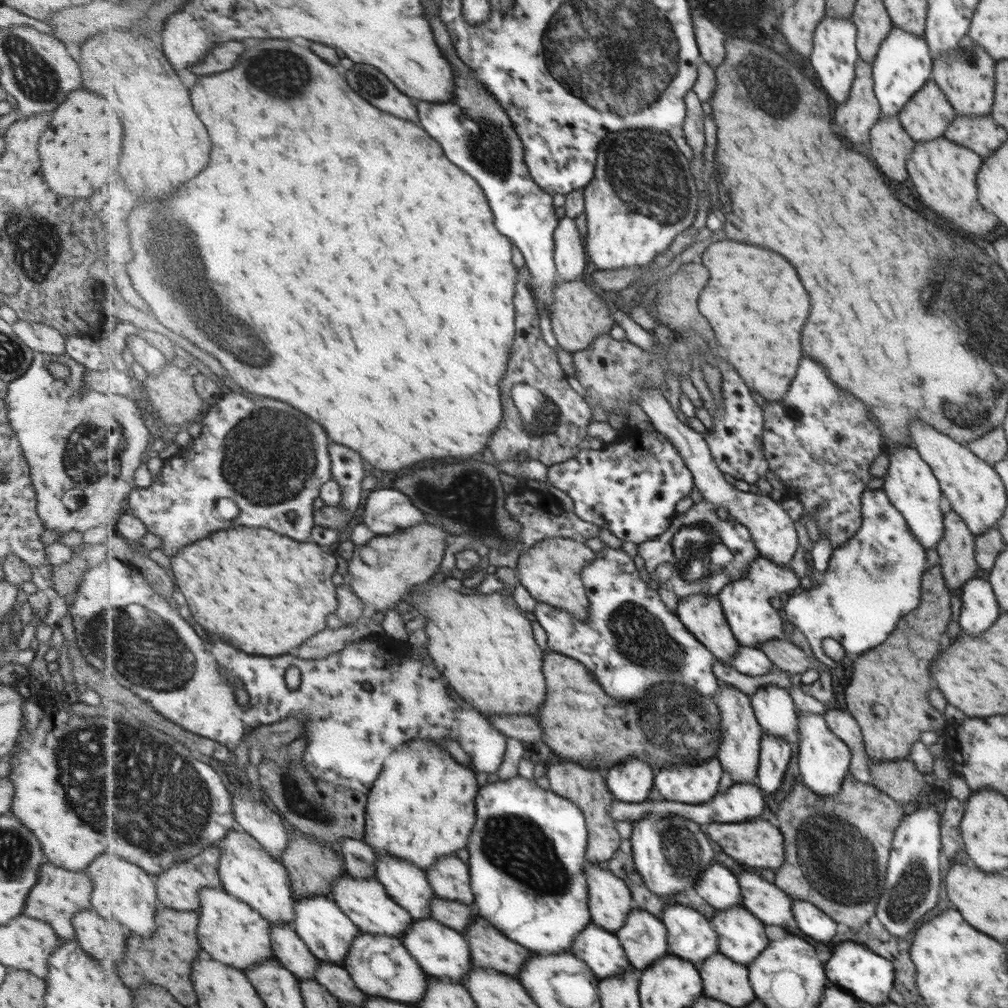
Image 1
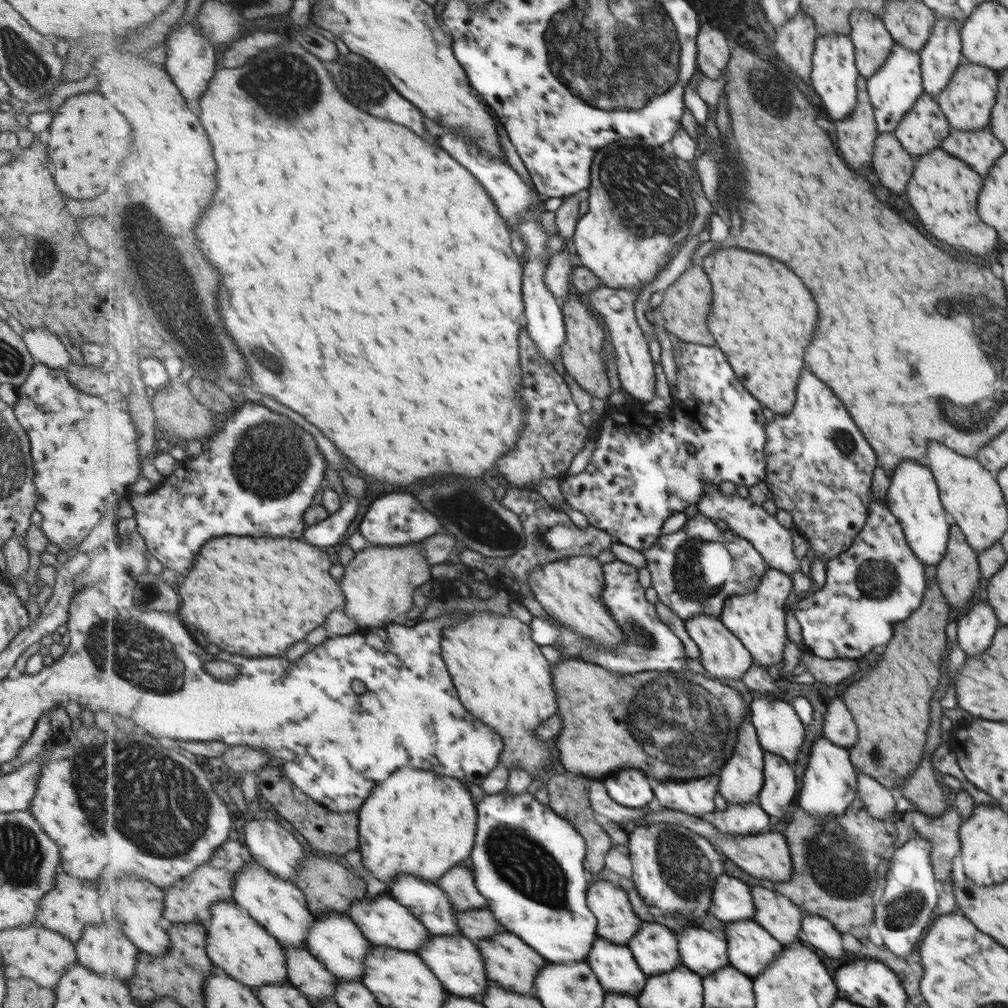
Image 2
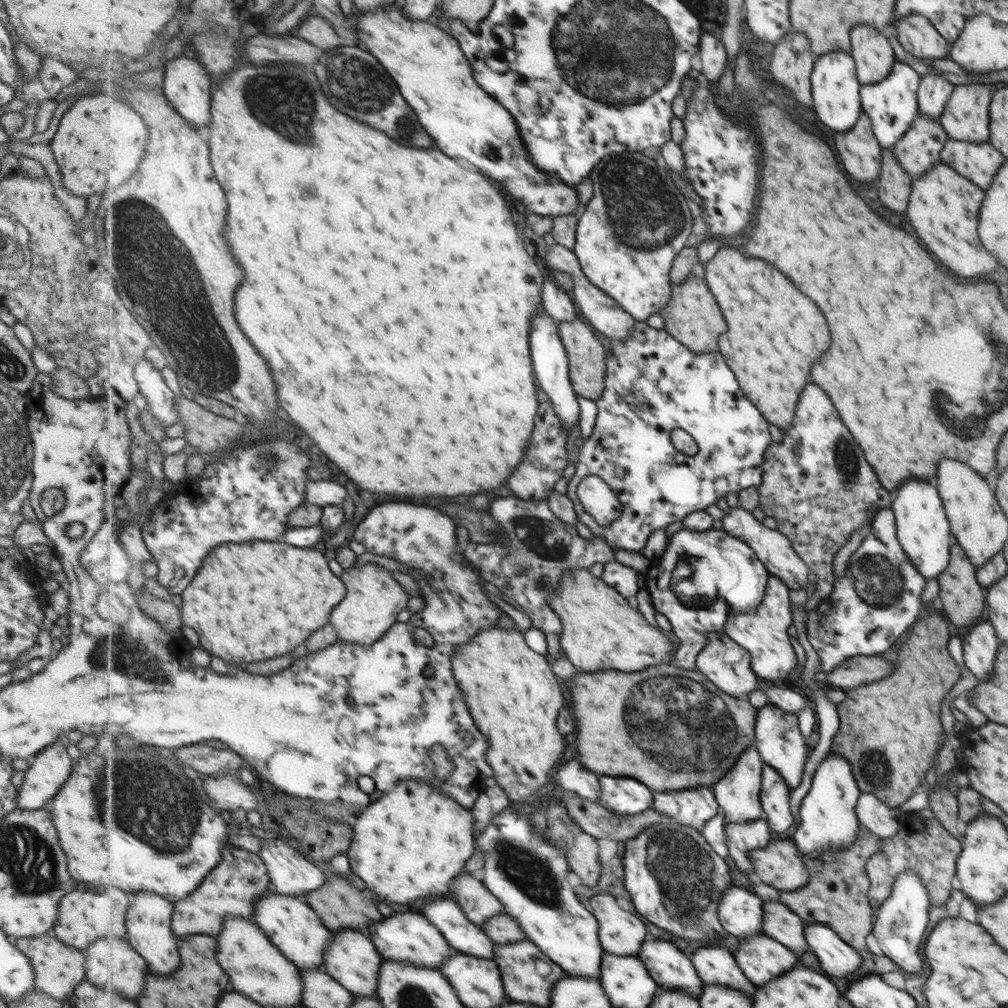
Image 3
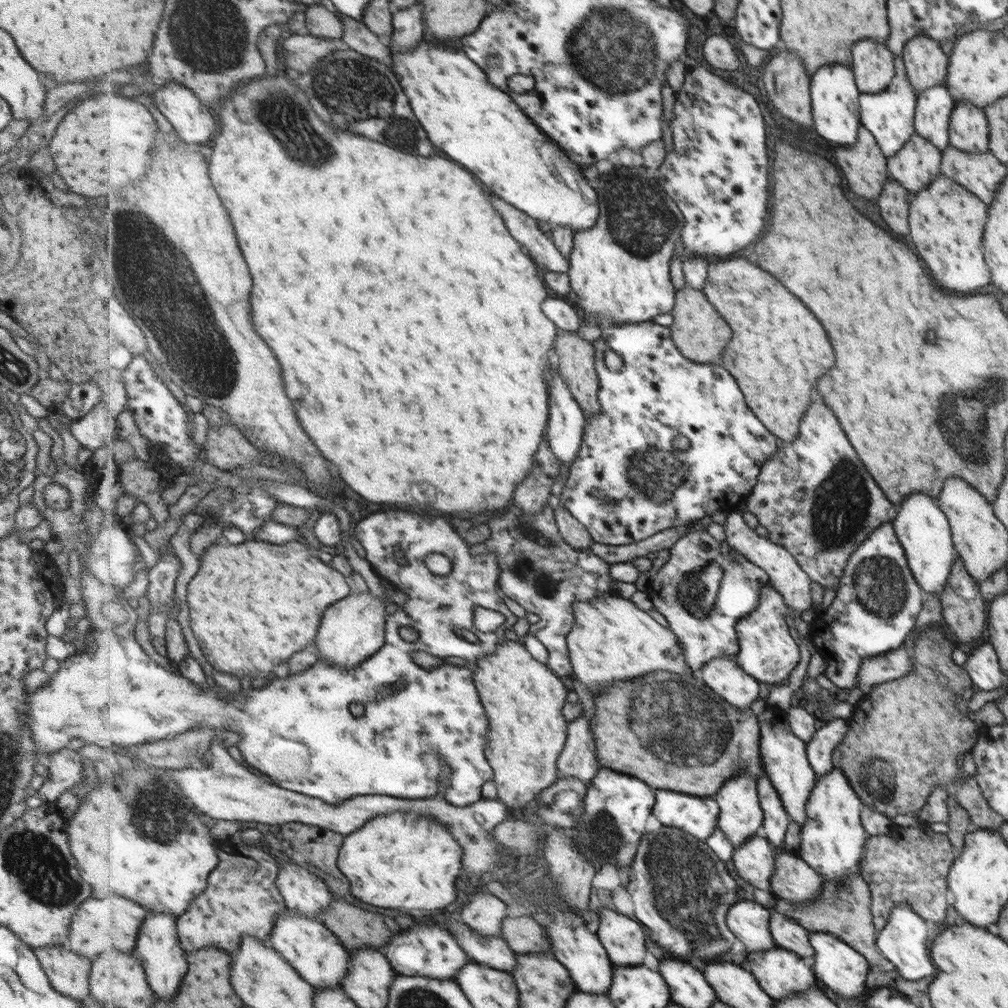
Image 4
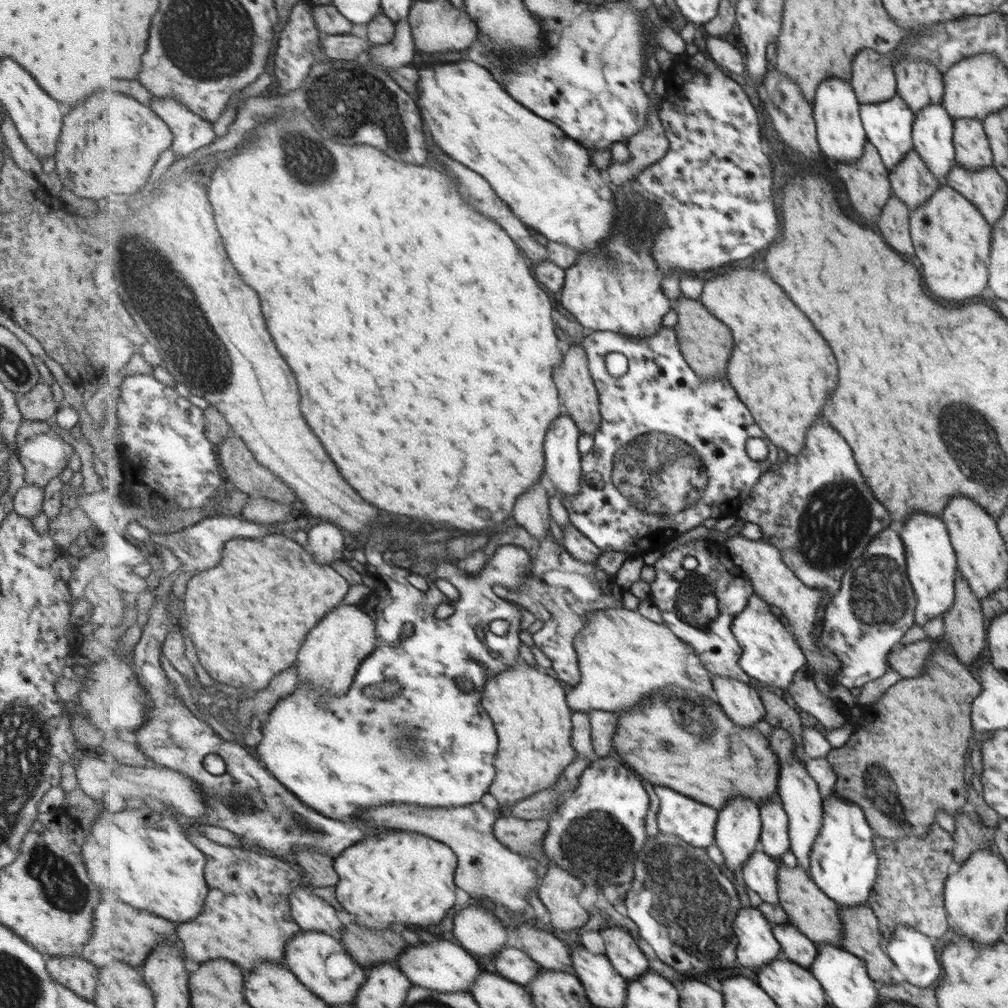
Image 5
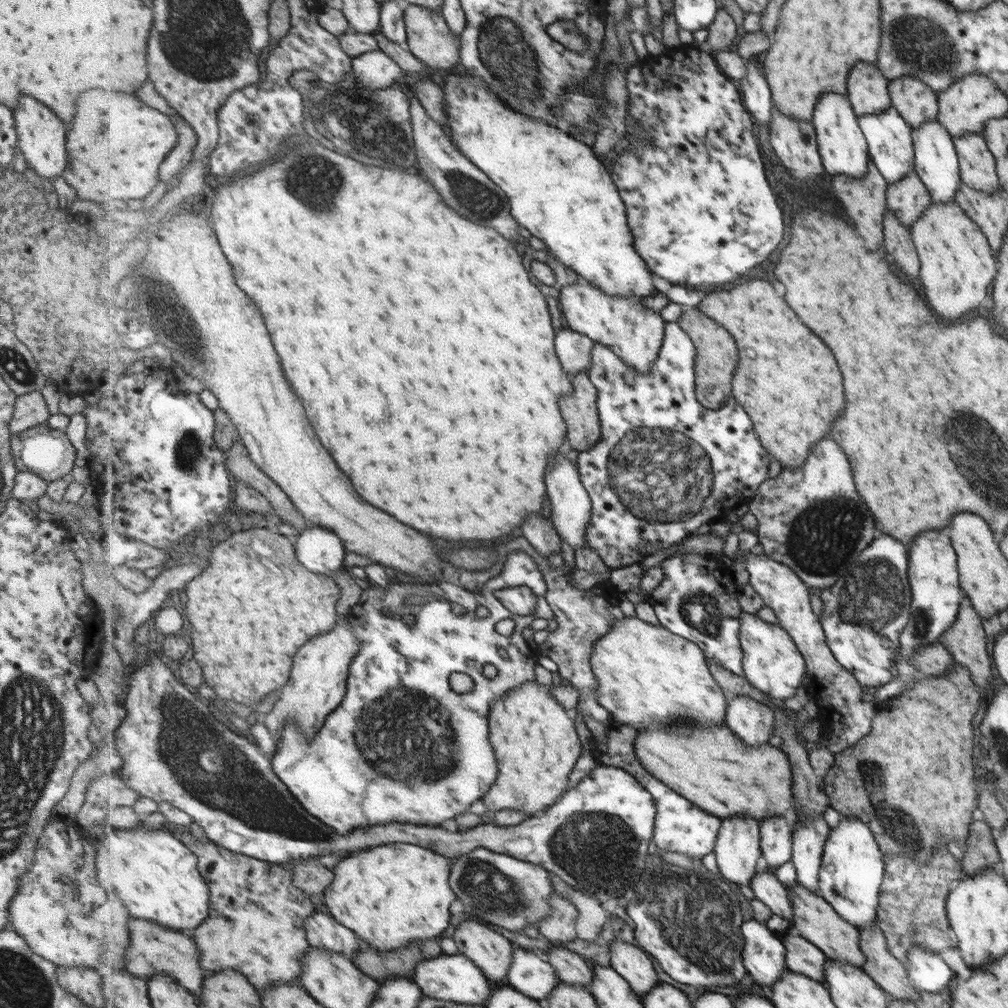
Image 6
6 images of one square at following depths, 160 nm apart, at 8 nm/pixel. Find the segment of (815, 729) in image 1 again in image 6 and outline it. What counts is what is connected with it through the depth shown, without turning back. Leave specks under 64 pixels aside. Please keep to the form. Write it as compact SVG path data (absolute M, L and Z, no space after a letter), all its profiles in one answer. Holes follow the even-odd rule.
M856 816L842 817L829 832L820 860L818 893L857 930L874 924L883 860L871 838L871 829Z

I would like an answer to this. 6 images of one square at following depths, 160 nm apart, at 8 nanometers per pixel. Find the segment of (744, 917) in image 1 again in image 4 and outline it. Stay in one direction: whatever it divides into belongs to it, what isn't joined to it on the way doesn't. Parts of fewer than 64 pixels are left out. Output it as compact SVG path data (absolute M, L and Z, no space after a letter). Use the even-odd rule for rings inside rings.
M775 946L766 951L753 951L752 953L747 953L747 955L748 961L751 962L750 970L759 981L761 988L773 1000L796 995L815 985L814 972L811 967L806 966L802 958L798 957L794 952Z

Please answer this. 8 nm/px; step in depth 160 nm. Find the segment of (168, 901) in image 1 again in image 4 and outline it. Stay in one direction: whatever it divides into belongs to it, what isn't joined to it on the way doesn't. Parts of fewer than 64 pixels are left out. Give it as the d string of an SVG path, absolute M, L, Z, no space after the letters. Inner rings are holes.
M220 848L218 852L221 864L210 875L204 895L193 900L189 910L178 917L178 936L187 953L217 946L233 954L245 935L269 943L276 918L287 907L276 881L280 874L279 862L241 856L233 848Z

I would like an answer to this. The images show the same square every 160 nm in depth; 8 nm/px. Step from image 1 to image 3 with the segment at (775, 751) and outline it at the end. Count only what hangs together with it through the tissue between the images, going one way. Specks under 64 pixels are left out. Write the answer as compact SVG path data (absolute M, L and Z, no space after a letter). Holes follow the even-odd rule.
M770 765L764 766L764 782L761 791L762 807L765 808L769 830L775 837L791 826L789 812L789 784Z

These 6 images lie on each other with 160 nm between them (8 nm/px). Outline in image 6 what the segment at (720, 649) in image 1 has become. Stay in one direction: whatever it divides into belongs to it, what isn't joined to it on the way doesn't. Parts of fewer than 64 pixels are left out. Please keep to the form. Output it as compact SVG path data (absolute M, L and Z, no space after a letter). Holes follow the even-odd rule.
M734 695L729 698L726 716L725 724L735 731L745 744L768 744L769 734L775 728L774 714L769 712L769 705L750 696Z

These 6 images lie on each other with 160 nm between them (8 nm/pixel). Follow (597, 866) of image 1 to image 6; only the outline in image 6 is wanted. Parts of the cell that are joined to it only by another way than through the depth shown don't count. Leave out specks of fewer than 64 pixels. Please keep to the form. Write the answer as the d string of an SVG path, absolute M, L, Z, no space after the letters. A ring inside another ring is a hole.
M614 938L609 945L611 966L624 976L632 989L643 998L653 987L661 984L652 956L641 946L637 947L619 938Z

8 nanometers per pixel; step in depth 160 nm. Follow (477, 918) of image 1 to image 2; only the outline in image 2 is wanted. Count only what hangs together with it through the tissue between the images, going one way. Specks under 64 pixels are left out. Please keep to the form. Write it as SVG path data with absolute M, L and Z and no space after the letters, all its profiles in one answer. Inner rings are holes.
M505 931L497 933L489 938L484 938L477 943L484 956L488 978L495 983L499 982L505 988L513 988L513 992L533 994L535 990L535 976L540 974L540 969L548 966L549 961L531 948L520 936Z

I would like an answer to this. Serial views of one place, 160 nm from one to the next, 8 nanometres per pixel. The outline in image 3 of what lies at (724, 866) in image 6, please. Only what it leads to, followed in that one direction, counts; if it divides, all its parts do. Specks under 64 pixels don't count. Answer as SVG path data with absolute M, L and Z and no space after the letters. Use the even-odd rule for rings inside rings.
M756 747L749 748L740 756L740 760L727 775L713 785L717 802L725 813L727 823L746 823L757 819L766 819L767 813L763 810L762 800L759 798L764 782L764 758Z

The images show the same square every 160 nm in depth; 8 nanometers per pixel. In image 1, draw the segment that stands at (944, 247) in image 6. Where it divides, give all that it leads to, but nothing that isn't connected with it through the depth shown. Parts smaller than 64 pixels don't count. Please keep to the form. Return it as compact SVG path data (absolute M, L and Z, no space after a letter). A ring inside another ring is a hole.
M939 136L935 140L915 144L905 160L905 169L921 202L929 210L945 218L947 222L955 222L953 228L961 228L961 232L985 234L997 224L997 218L991 212L983 210L981 204L977 202L975 172L979 170L979 164L981 160L975 152Z

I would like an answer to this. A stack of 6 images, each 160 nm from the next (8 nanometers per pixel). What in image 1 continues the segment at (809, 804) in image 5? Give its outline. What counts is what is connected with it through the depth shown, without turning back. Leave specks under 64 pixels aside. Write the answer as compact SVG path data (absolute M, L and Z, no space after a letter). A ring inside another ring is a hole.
M762 686L752 695L752 707L765 732L791 744L798 728L793 701L780 686Z

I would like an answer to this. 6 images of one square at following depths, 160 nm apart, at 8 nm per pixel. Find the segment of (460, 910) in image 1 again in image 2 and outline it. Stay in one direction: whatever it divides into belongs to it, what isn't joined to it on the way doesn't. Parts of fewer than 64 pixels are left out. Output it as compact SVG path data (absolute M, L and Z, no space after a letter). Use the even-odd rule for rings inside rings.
M486 907L470 911L456 910L456 917L462 934L476 944L484 938L507 931L496 919L493 911Z

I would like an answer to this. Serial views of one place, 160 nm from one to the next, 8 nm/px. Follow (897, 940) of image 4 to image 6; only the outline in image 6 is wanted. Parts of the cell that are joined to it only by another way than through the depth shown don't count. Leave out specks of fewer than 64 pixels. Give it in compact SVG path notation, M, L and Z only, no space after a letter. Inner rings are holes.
M913 945L907 950L909 980L922 992L935 993L949 989L955 974L947 967L946 959L925 947Z

